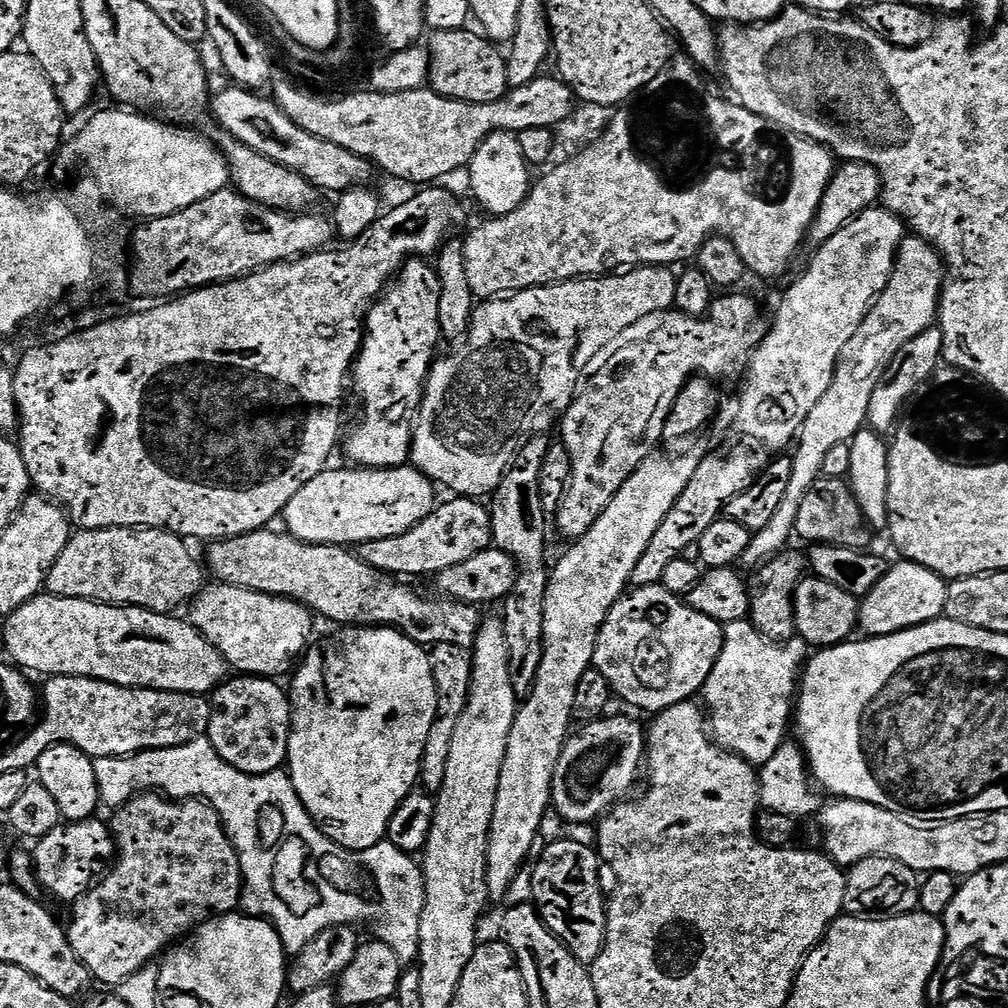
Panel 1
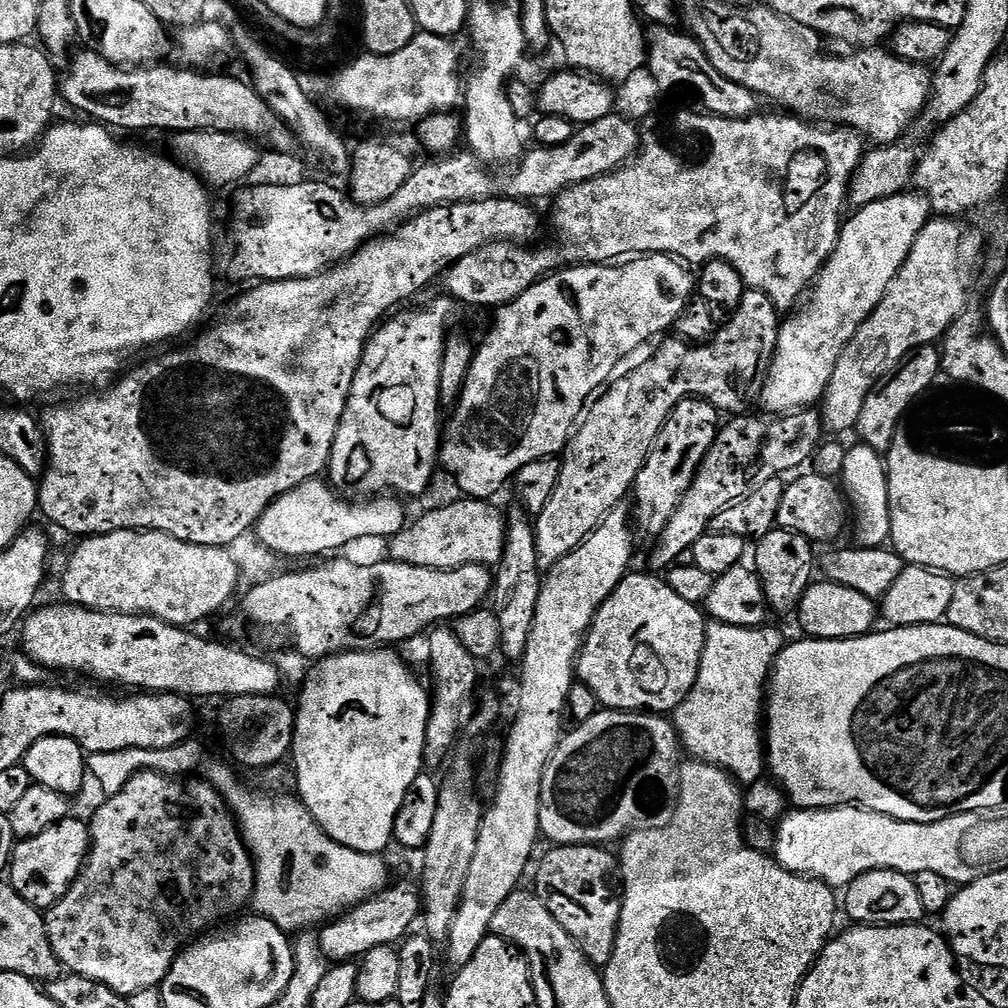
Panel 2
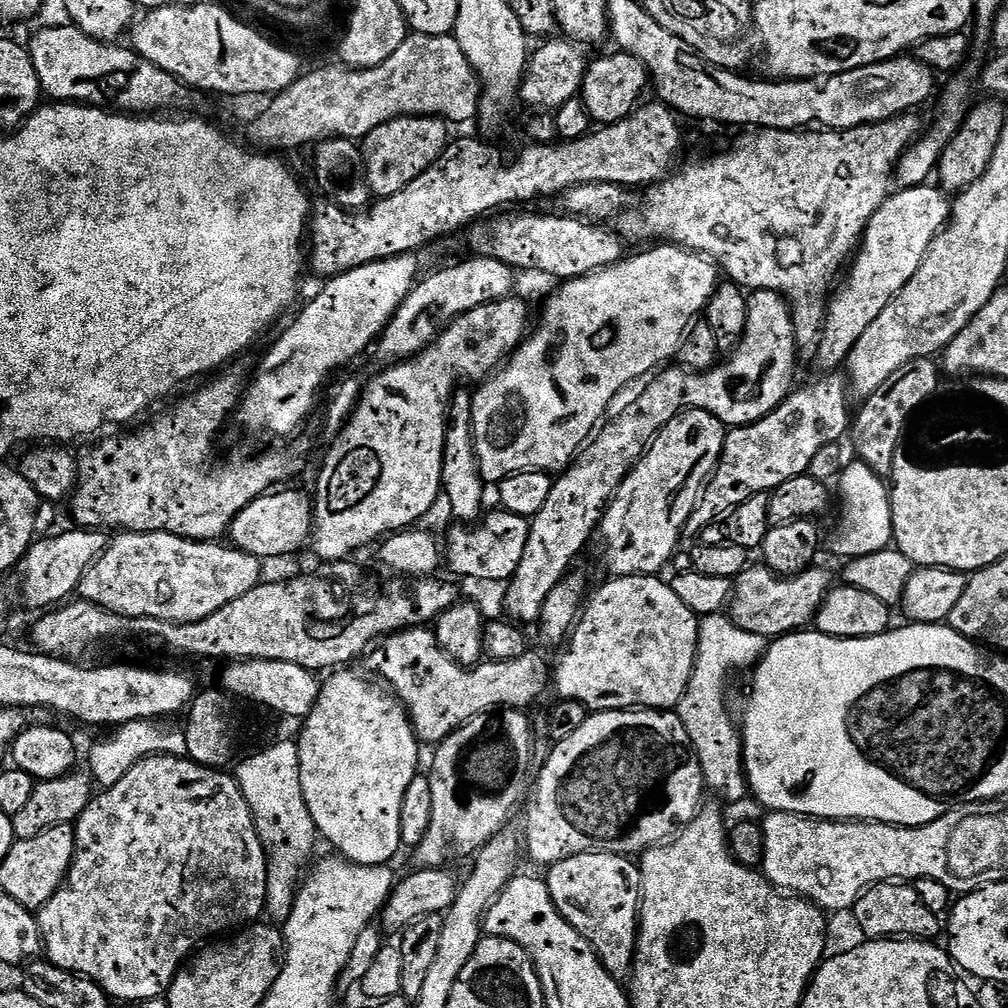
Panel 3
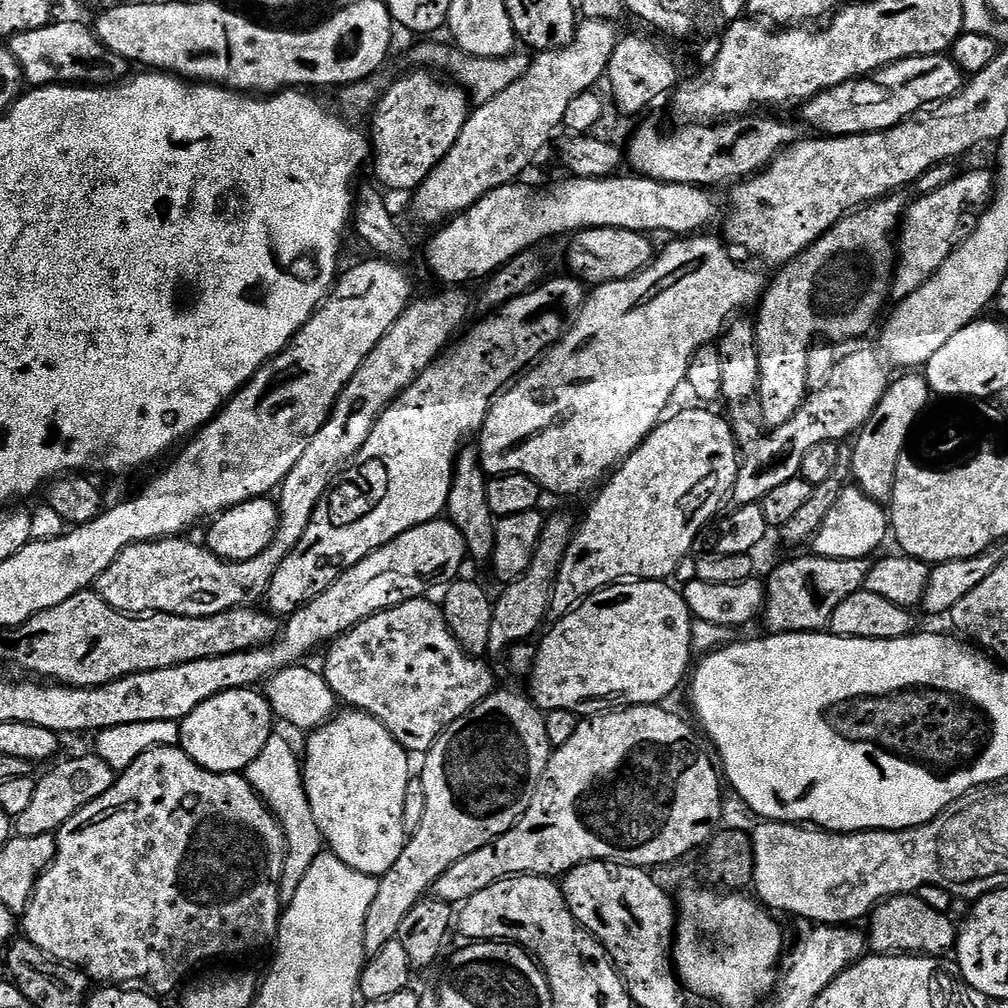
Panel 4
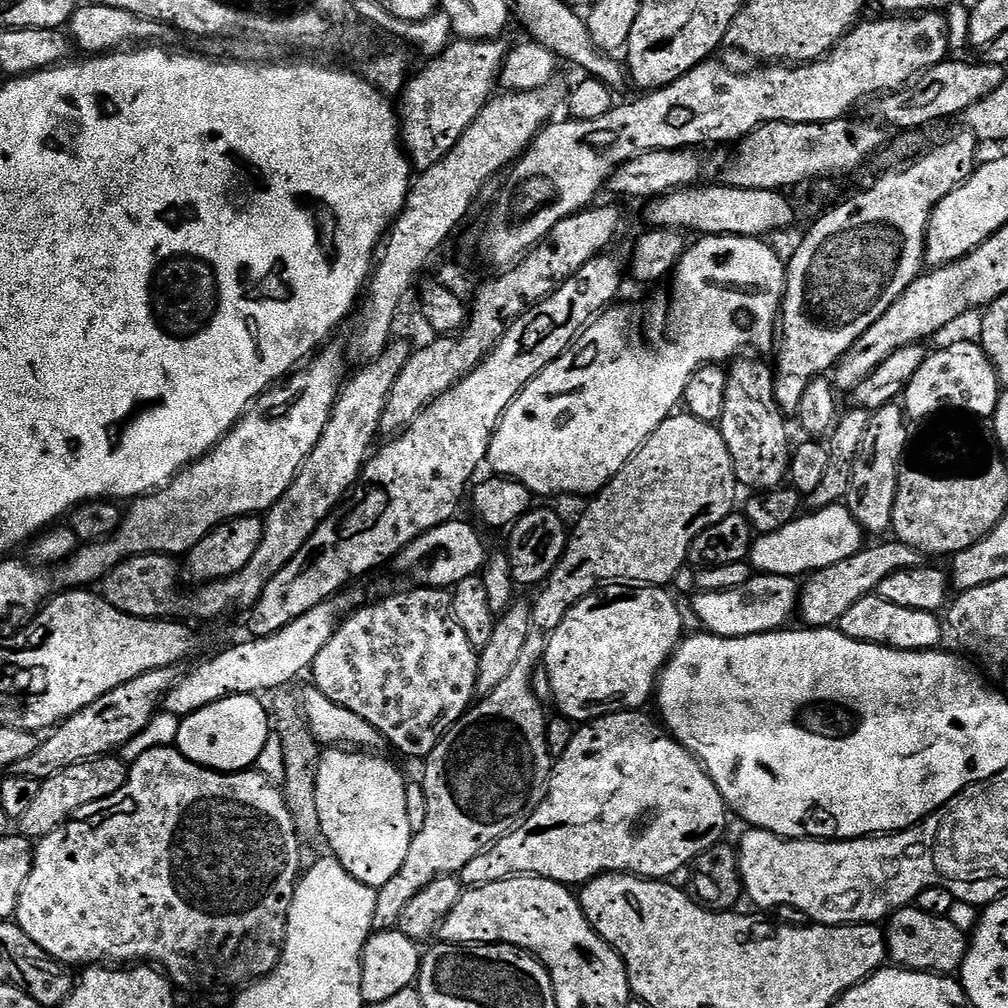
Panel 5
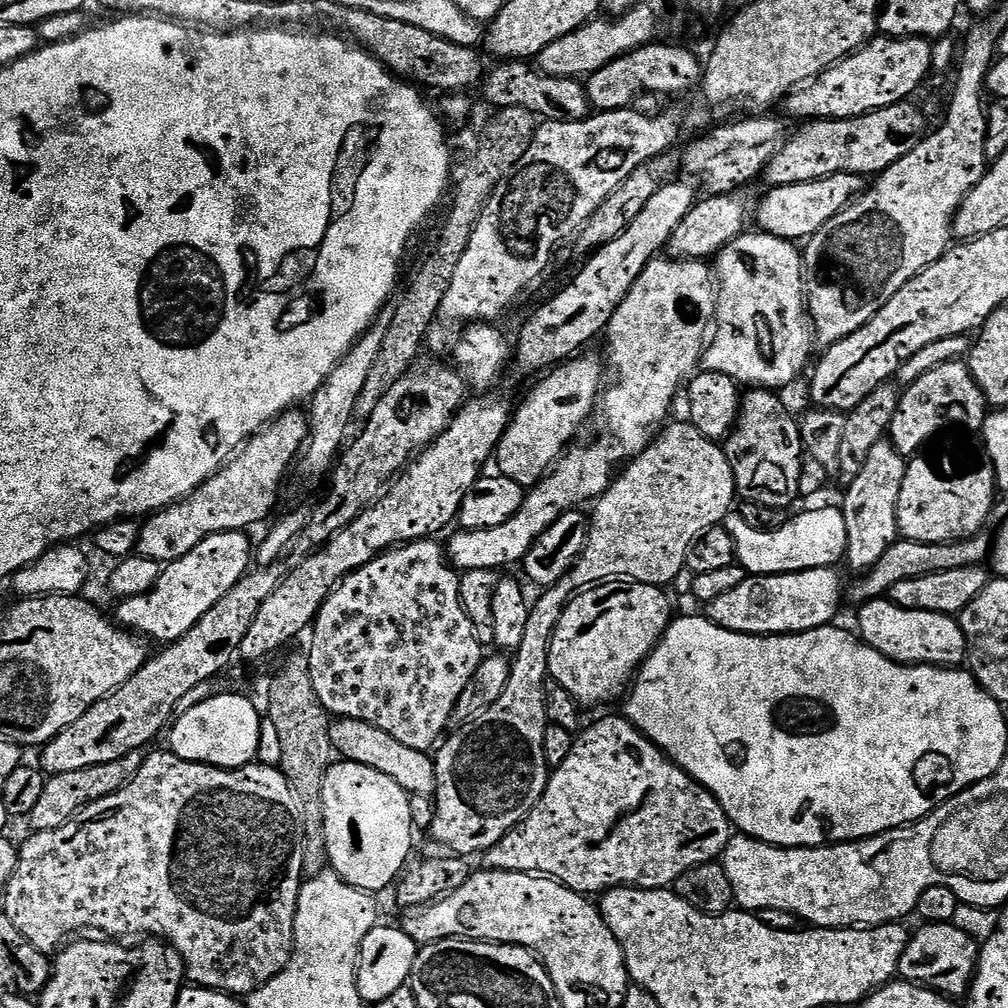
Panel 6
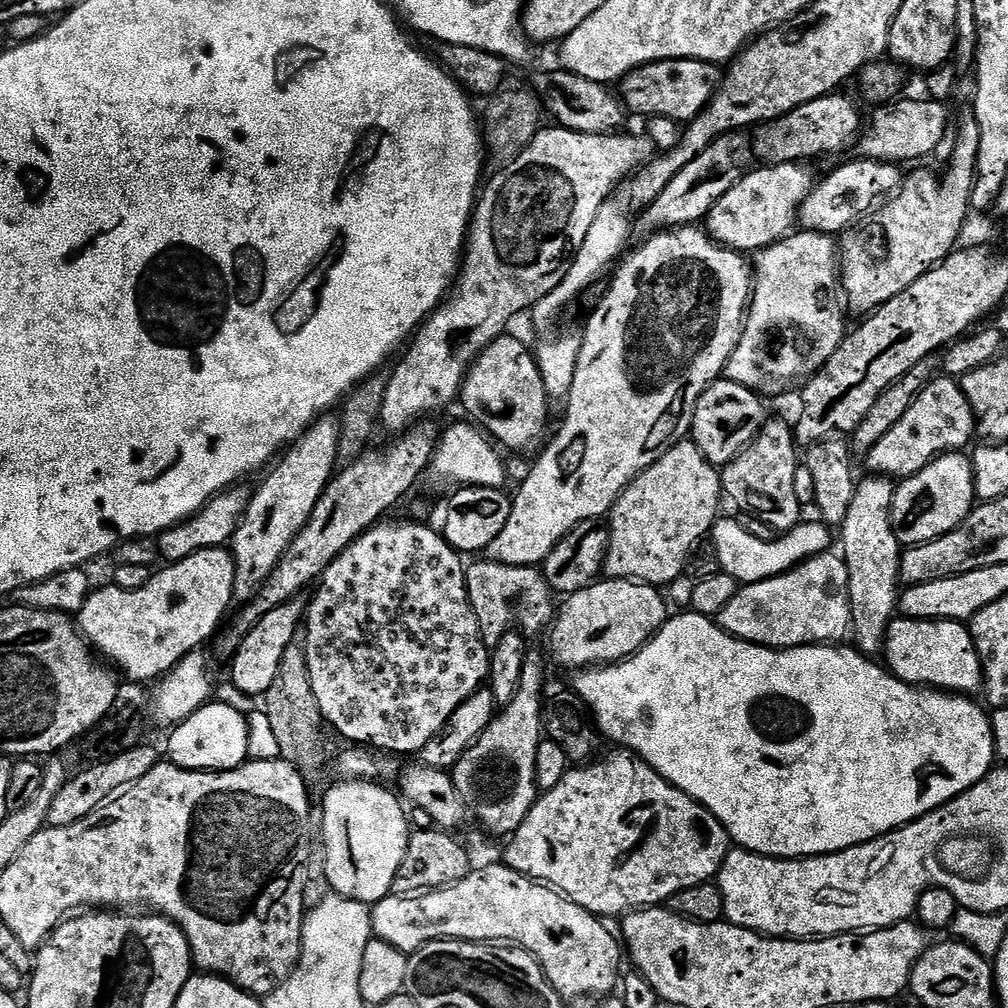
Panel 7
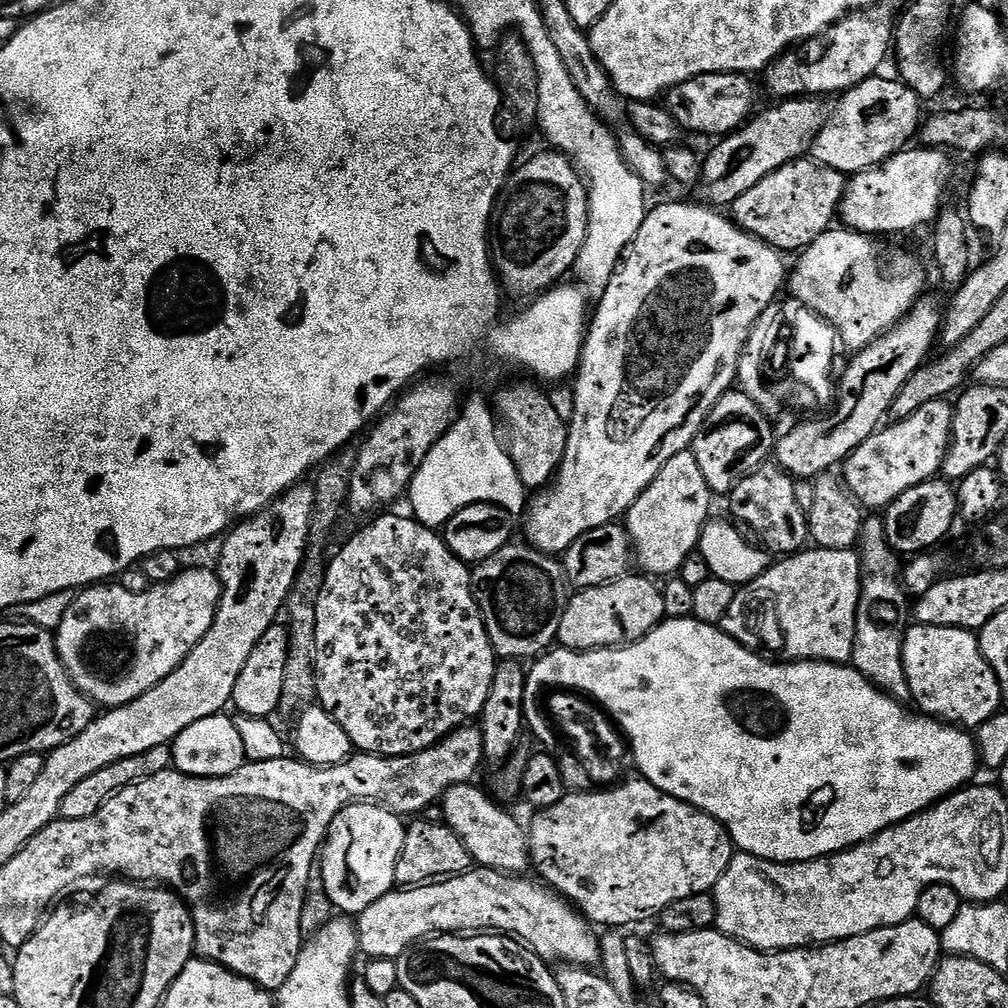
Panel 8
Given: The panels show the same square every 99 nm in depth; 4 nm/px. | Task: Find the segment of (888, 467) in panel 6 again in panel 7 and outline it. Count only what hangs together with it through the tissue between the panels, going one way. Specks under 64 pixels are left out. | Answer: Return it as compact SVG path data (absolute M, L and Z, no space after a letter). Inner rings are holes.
M868 474L865 475L865 477L865 480L861 479L859 483L857 483L856 489L854 490L854 502L850 502L850 511L846 514L843 524L839 525L838 548L840 544L841 549L839 548L839 551L844 557L844 565L848 571L848 597L850 598L850 610L852 611L852 627L850 632L853 637L856 635L856 641L854 641L855 647L863 652L865 656L876 658L884 651L884 639L888 633L888 627L898 612L898 601L902 591L900 582L900 557L902 555L902 545L898 542L898 538L894 534L892 523L890 522L890 514L892 513L892 494L894 491L893 481L889 479L889 477L881 476L879 474Z

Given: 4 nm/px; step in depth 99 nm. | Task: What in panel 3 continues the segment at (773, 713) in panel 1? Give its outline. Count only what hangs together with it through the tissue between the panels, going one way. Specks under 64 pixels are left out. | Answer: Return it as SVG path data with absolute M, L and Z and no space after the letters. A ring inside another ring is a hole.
M725 613L701 617L695 670L674 709L698 754L705 785L711 791L714 789L728 804L747 799L750 789L744 773L743 737L726 710L726 690L730 676L744 670L751 671L764 656L770 640L767 636L761 640L750 640L759 636L742 630Z

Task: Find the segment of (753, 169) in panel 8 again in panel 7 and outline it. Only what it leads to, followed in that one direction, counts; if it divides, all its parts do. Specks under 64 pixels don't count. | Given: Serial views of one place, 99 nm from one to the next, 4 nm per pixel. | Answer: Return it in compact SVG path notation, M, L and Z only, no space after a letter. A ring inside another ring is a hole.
M744 134L720 136L709 148L702 150L694 162L687 164L674 178L670 178L670 186L658 194L658 198L648 208L639 213L640 220L646 227L656 230L667 230L681 226L696 226L707 217L709 210L734 186L749 167L750 140Z

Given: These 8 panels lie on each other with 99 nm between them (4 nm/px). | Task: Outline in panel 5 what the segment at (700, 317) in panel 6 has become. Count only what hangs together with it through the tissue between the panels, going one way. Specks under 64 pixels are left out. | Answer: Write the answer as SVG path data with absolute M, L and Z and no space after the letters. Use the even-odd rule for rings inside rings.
M453 518L445 524L434 526L426 534L414 538L395 557L394 564L397 564L404 572L413 576L415 583L430 588L443 588L451 590L456 587L462 578L479 576L484 570L484 564L490 555L489 549L484 549L484 540L461 518Z

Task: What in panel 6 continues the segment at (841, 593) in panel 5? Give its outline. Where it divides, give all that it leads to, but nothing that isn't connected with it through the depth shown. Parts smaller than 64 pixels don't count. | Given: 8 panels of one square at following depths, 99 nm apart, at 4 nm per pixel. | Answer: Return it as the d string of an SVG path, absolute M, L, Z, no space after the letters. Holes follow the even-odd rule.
M981 530L975 536L967 536L965 540L952 540L948 544L931 544L930 542L914 542L898 538L882 554L882 558L873 568L869 568L852 584L852 596L857 605L868 600L879 600L887 597L898 582L907 582L910 578L926 578L926 574L942 574L946 570L974 568L983 565L990 556L990 536Z

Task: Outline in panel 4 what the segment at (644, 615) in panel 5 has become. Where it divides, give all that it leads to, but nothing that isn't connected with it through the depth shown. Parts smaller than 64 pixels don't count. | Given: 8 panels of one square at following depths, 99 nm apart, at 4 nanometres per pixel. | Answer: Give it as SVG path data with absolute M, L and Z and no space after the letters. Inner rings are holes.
M629 580L619 584L609 584L607 588L596 592L593 596L580 603L576 611L566 614L560 620L555 621L548 633L543 633L544 641L539 641L536 650L536 664L532 668L530 683L532 692L530 699L541 712L547 714L554 710L570 710L581 718L587 718L593 714L610 712L621 708L631 708L638 704L654 704L657 706L665 703L664 699L679 686L685 683L690 672L690 665L694 660L694 653L691 644L691 624L694 619L692 611L686 606L683 591L671 588L671 583L662 580Z

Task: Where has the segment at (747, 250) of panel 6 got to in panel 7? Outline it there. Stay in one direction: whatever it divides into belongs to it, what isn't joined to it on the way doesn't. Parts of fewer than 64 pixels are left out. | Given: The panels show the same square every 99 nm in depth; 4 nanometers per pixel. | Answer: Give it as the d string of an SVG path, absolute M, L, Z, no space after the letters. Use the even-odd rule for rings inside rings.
M800 230L768 248L761 248L754 256L752 299L744 332L734 354L730 354L724 376L765 397L778 395L787 384L803 381L809 373L819 372L828 363L846 335L844 312L846 304L838 283L838 244L831 235ZM787 328L797 328L808 336L812 343L808 360L800 356L790 341L780 340L776 344L776 335Z

